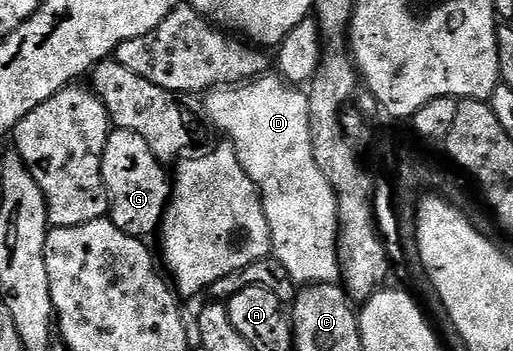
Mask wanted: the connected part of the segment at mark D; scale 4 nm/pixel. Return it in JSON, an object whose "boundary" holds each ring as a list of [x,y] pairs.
{"boundary":[[[265,75],[239,85],[217,87],[211,90],[203,101],[204,109],[208,112],[207,120],[213,126],[216,124],[229,137],[225,138],[230,142],[246,175],[250,175],[256,190],[264,200],[275,260],[280,261],[282,267],[286,267],[286,271],[290,271],[290,279],[294,279],[297,286],[330,285],[339,282],[340,200],[337,199],[326,175],[322,175],[314,159],[314,147],[310,139],[307,92],[301,91],[279,75]]]}

